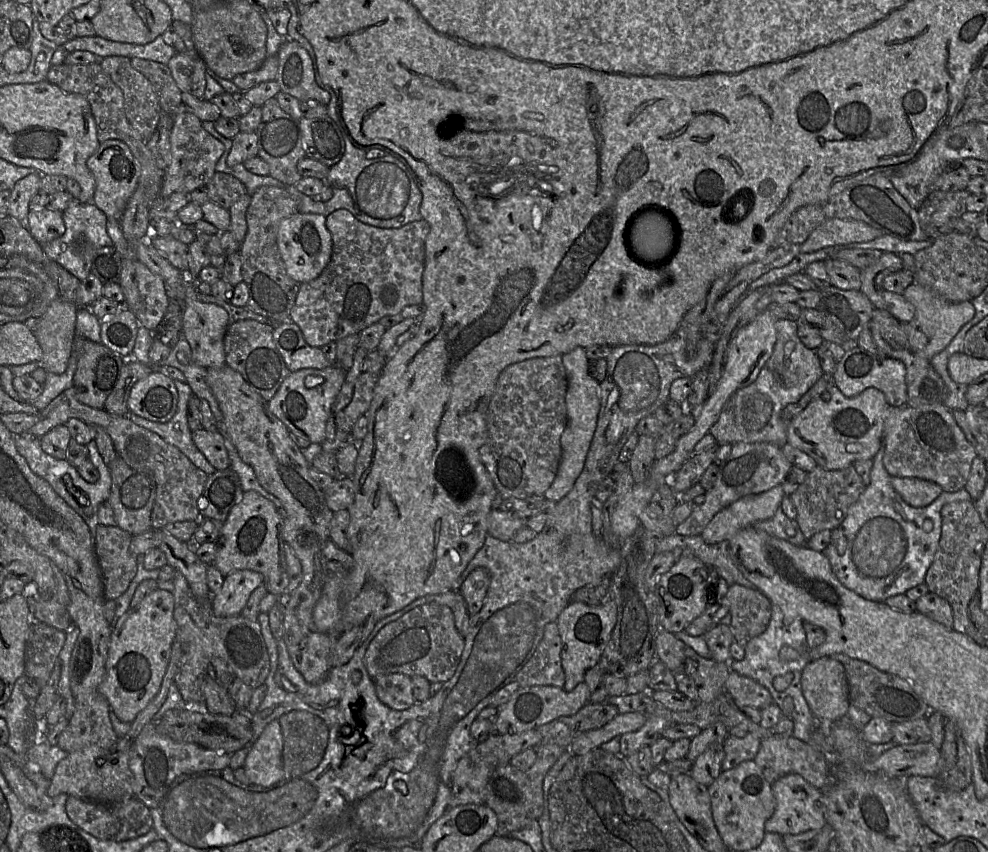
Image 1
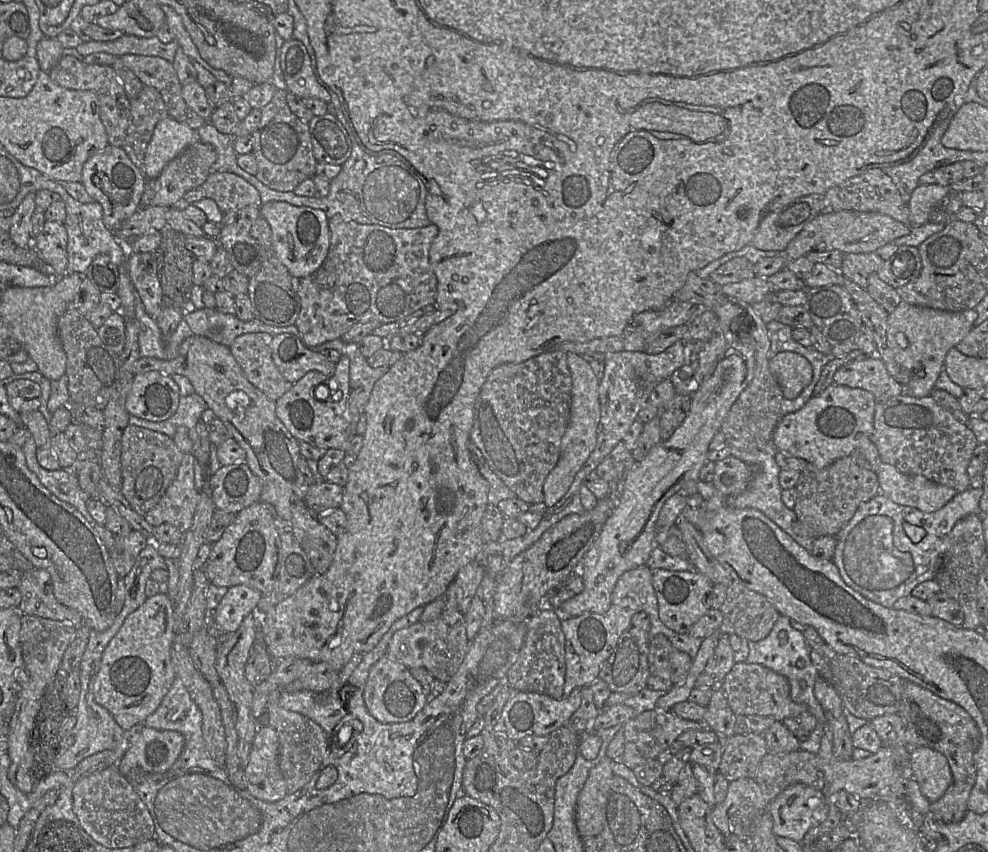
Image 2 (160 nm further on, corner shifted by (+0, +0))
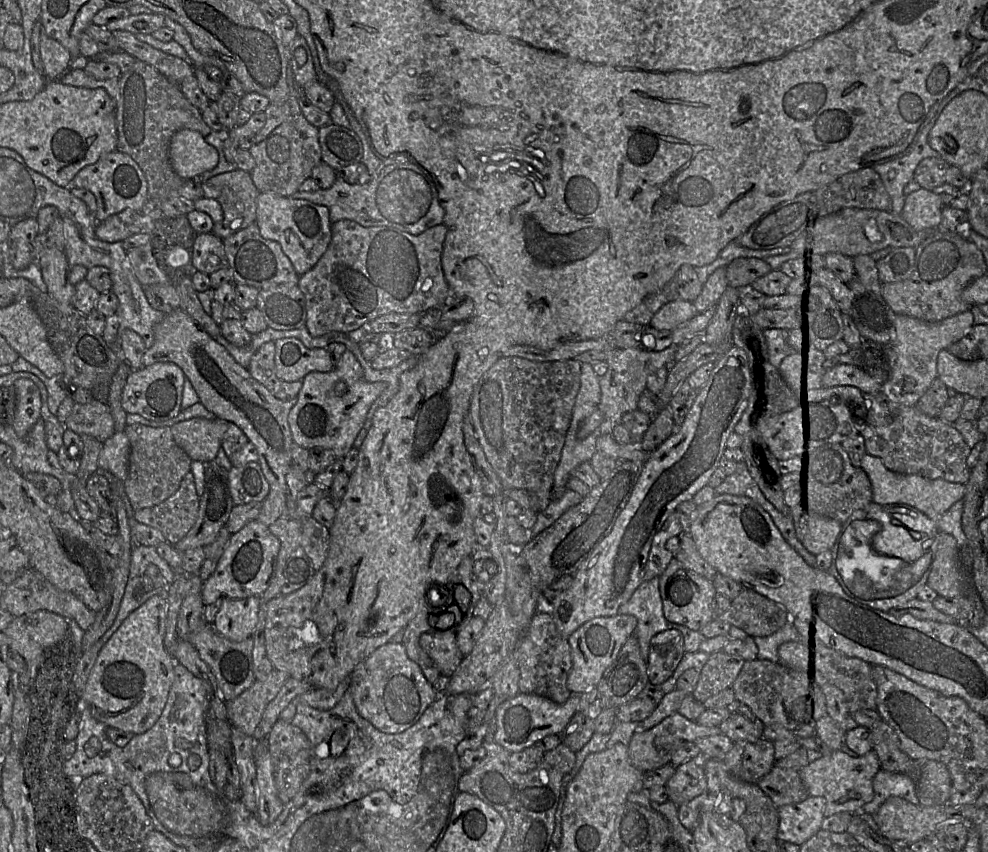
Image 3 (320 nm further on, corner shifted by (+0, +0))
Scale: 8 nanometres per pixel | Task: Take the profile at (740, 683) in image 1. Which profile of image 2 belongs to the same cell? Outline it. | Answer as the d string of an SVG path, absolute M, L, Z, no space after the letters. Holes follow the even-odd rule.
M735 663L726 675L721 687L735 715L769 716L776 721L783 721L786 718L797 719L800 715L809 713L806 704L796 703L791 699L787 678L761 664Z

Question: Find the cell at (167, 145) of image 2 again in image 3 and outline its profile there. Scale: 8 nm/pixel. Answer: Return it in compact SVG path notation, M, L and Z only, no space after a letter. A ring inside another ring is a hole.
M181 129L171 138L169 158L175 172L183 179L198 177L218 164L217 149L198 131Z

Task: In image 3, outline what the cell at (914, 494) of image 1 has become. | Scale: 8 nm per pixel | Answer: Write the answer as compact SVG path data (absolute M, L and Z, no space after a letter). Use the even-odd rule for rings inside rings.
M867 454L861 468L872 484L873 502L882 506L910 505L932 520L940 519L944 513L966 494L965 484L943 479L929 479L917 474L900 474L887 468L880 458Z

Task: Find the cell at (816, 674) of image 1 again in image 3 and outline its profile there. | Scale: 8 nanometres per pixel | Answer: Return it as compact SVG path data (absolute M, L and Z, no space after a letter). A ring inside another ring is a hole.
M844 750L828 751L802 768L800 778L810 796L826 799L824 818L839 813L860 813L865 804L874 798L873 779L881 770L881 764L875 751L852 758Z

